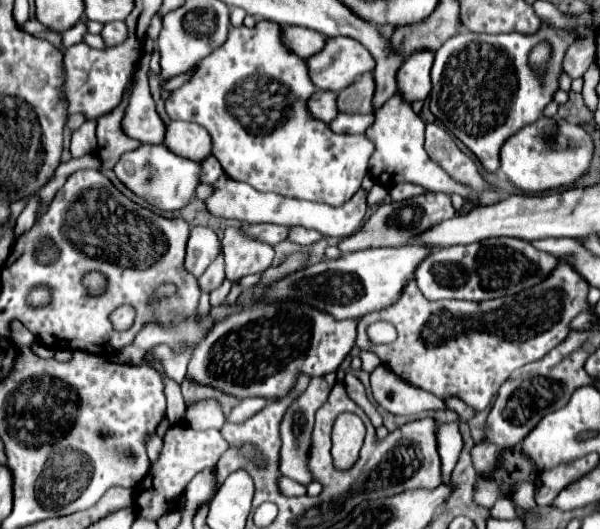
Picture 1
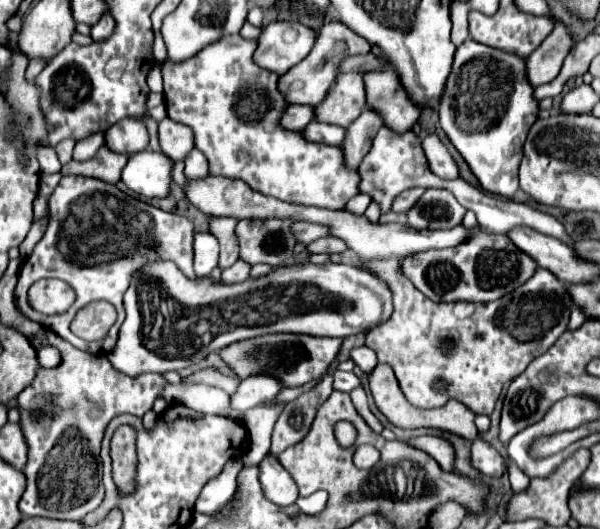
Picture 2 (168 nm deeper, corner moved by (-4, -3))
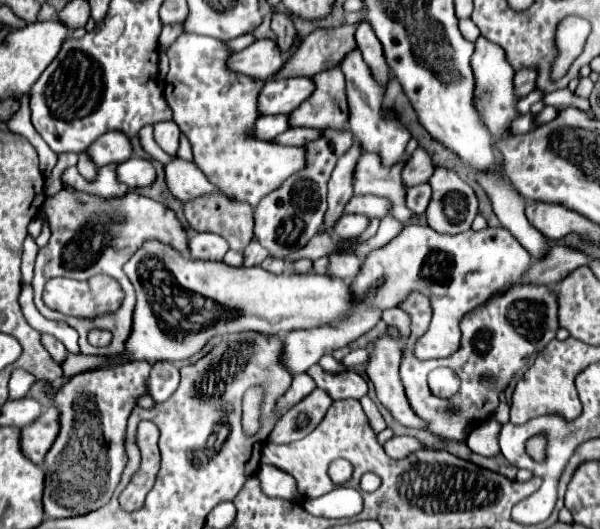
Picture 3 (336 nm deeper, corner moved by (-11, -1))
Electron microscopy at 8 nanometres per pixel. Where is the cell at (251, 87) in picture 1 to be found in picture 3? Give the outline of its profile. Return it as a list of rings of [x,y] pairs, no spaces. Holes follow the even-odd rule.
[[[182,34],[170,46],[170,70],[164,82],[164,96],[168,106],[172,108],[172,118],[180,126],[182,134],[190,140],[194,162],[196,166],[214,182],[228,198],[248,202],[252,208],[258,202],[280,188],[280,184],[290,178],[292,174],[306,168],[306,148],[304,146],[282,146],[276,142],[264,142],[254,136],[258,114],[258,96],[264,88],[264,80],[254,80],[246,74],[228,70],[228,58],[232,50],[226,42],[210,36],[196,36],[196,34]]]

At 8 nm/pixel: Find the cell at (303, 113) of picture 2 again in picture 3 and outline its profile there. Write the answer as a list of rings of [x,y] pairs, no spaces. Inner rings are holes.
[[[278,114],[278,116],[260,116],[254,128],[256,138],[260,140],[274,140],[278,134],[284,134],[290,128],[288,114]]]

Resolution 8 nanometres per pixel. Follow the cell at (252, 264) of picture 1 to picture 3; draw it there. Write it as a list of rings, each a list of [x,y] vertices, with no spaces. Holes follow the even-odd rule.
[[[324,130],[324,138],[310,142],[306,146],[308,150],[308,166],[300,174],[292,174],[280,190],[274,190],[264,198],[256,210],[254,210],[254,236],[256,240],[268,250],[274,258],[286,258],[288,254],[294,254],[306,246],[306,242],[318,232],[318,226],[324,222],[326,214],[326,182],[336,166],[336,158],[352,146],[352,134],[350,130],[344,130],[344,134],[336,130]]]

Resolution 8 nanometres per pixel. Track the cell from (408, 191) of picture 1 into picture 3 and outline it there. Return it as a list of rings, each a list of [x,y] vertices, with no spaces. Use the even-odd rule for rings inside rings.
[[[418,184],[416,188],[408,190],[406,196],[406,206],[412,210],[412,214],[424,214],[430,202],[430,186],[428,184]]]

